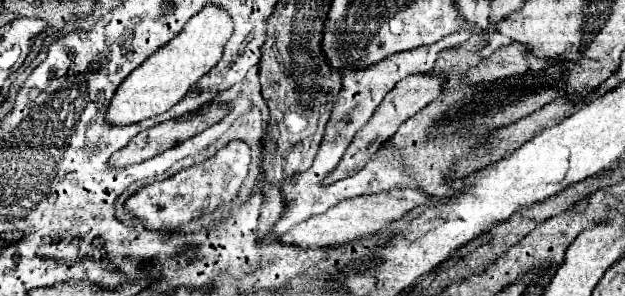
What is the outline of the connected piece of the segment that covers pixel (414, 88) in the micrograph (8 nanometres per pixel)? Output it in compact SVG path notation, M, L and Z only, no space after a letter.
M416 74L416 76L408 76L408 78L404 78L402 82L398 82L398 86L394 86L394 90L392 90L392 92L384 98L384 102L378 106L378 110L374 112L374 116L370 118L370 122L368 122L362 130L358 130L358 134L354 136L354 142L348 146L346 154L342 156L342 162L322 180L322 186L328 186L328 184L332 184L332 182L342 180L344 176L352 176L352 174L356 174L358 170L362 170L362 168L368 164L368 160L372 158L372 154L378 152L380 146L382 146L390 136L394 136L394 134L398 132L400 124L406 122L410 116L418 114L426 104L430 104L432 100L436 100L440 92L442 92L442 78L440 78L440 76L434 76L434 74L430 74L430 76L426 76L426 74Z

